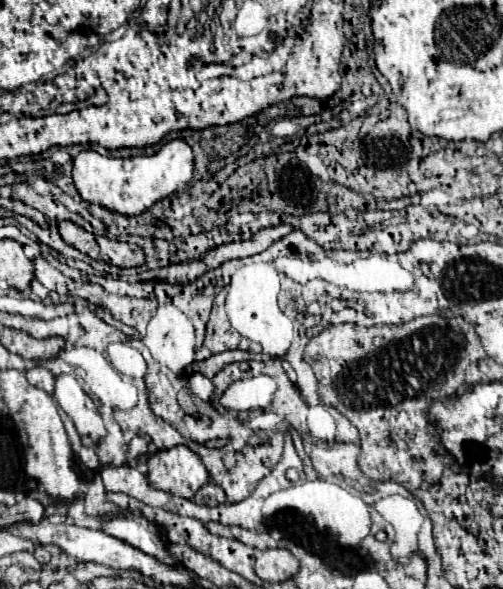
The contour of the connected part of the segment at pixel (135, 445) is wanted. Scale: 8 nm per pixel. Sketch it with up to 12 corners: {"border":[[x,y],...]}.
{"border":[[132,437],[130,457],[140,459],[148,453],[148,443],[142,437]]}

